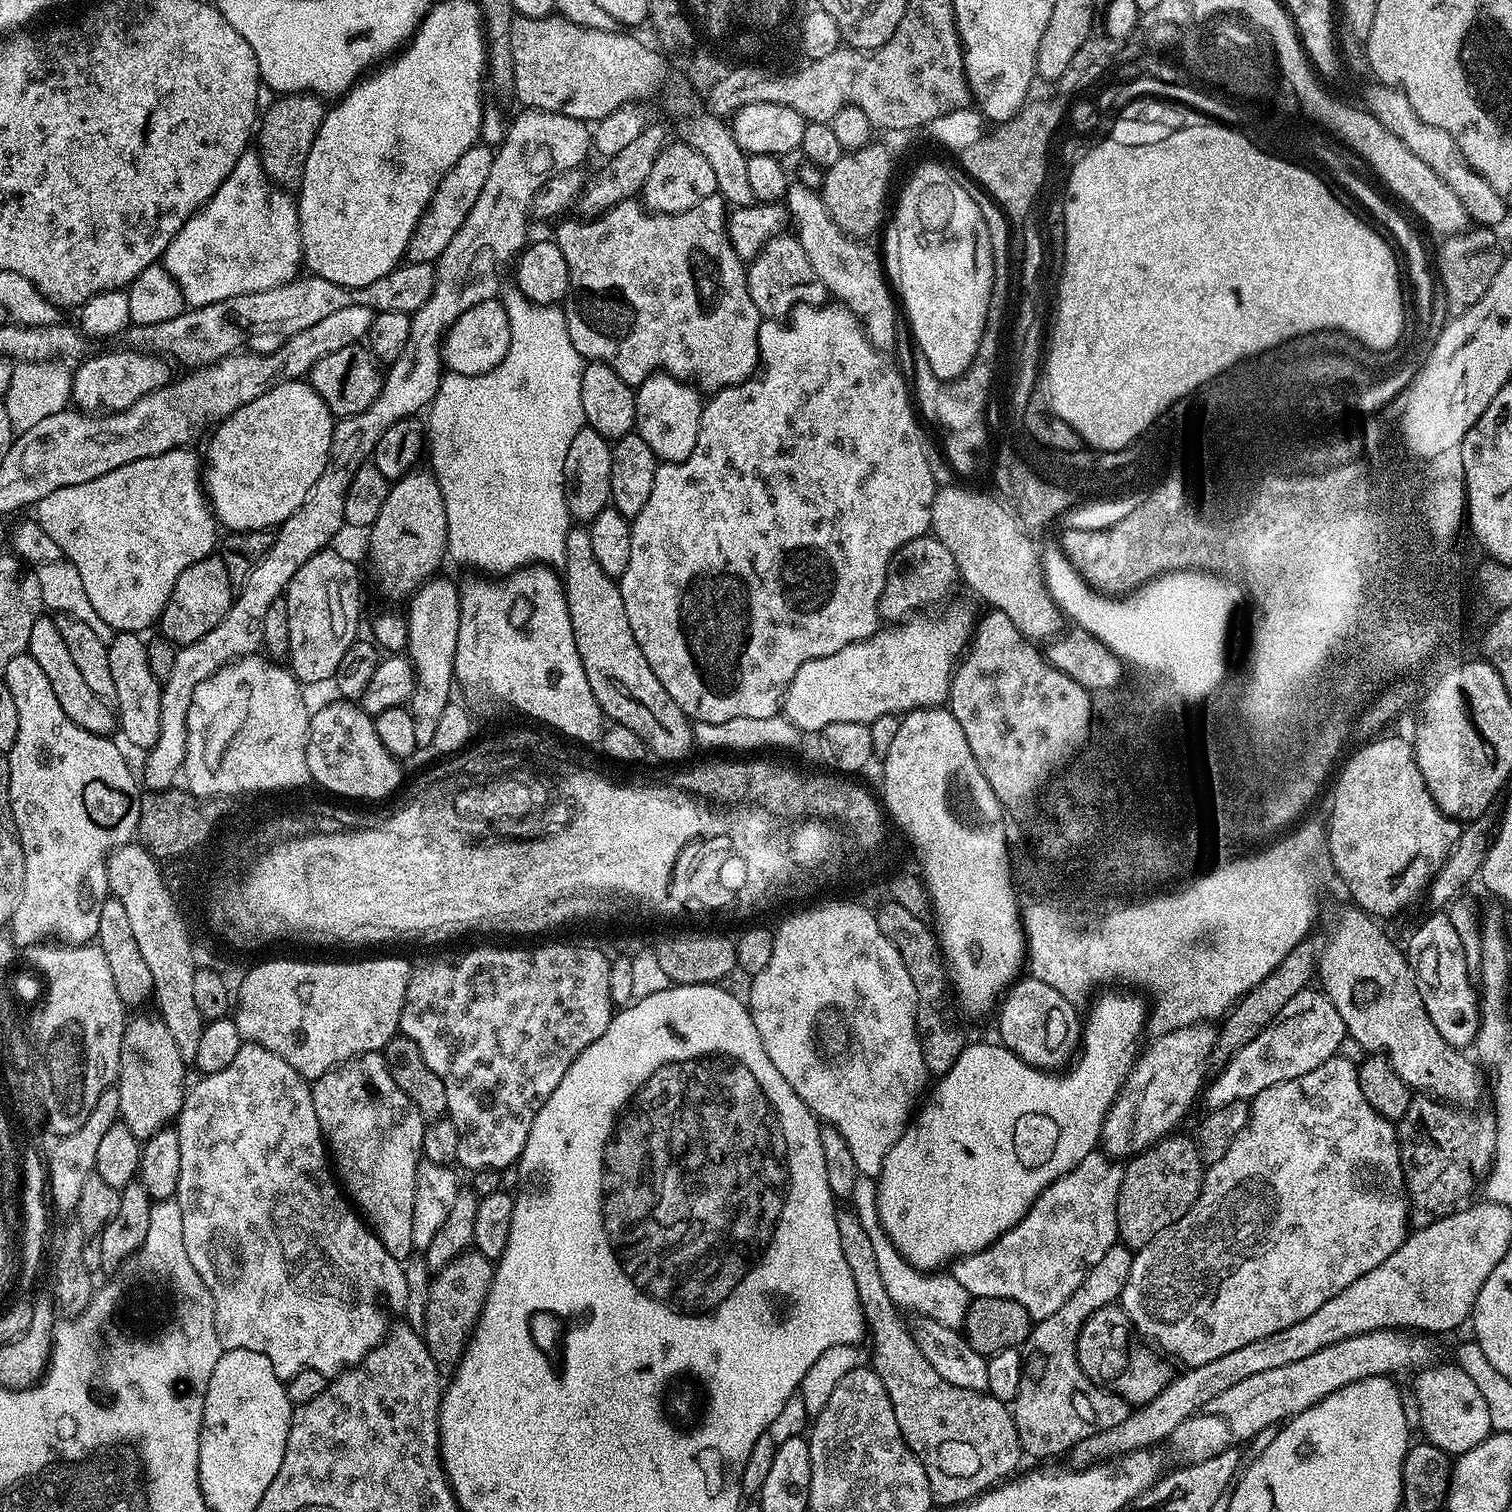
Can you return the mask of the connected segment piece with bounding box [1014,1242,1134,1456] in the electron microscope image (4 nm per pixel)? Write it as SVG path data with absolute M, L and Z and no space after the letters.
M1117 1242L1102 1254L1097 1264L1089 1267L1086 1278L1050 1318L1035 1321L1031 1334L1026 1341L1026 1359L1024 1361L1024 1377L1014 1401L1016 1429L1020 1439L1020 1447L1032 1456L1056 1456L1059 1452L1071 1453L1072 1447L1102 1430L1110 1430L1110 1426L1118 1426L1118 1422L1126 1422L1130 1411L1128 1401L1123 1400L1107 1387L1095 1384L1080 1368L1076 1360L1076 1338L1083 1324L1089 1320L1099 1308L1107 1304L1116 1304L1124 1292L1126 1282L1130 1278L1133 1249L1123 1242Z

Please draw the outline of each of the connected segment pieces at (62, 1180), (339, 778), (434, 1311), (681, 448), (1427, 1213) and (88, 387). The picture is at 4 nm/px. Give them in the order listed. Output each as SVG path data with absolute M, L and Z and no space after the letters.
M115 1086L107 1088L98 1098L97 1105L90 1112L90 1118L74 1130L74 1134L61 1136L55 1141L52 1148L52 1157L47 1157L47 1191L52 1192L52 1204L60 1212L75 1213L78 1200L82 1198L82 1188L86 1186L86 1178L90 1178L96 1171L94 1157L98 1154L98 1145L102 1143L102 1138L110 1131L110 1126L114 1126L120 1120L120 1103L118 1102L118 1090Z
M336 698L333 704L324 704L311 713L308 722L308 745L306 746L306 766L311 783L321 784L328 792L348 802L354 800L384 800L400 784L401 761L395 760L382 746L378 730L374 730L374 719L364 711L359 703L343 698Z
M469 1250L455 1256L441 1272L431 1277L422 1335L441 1373L455 1373L460 1365L490 1294L493 1271L493 1261L487 1260L481 1252Z
M661 370L647 376L635 389L635 394L635 431L644 439L646 446L654 450L657 461L677 464L690 458L690 450L694 450L694 442L698 442L701 393L691 383L678 380Z
M1427 1094L1413 1095L1410 1106L1406 1110L1403 1120L1398 1124L1398 1135L1400 1137L1400 1164L1404 1168L1404 1183L1408 1190L1408 1198L1410 1201L1410 1216L1417 1225L1423 1226L1434 1222L1443 1216L1449 1216L1451 1212L1455 1212L1457 1208L1463 1208L1473 1199L1472 1191L1476 1188L1476 1183L1483 1181L1488 1173L1492 1171L1492 1164L1496 1161L1496 1117L1488 1114L1488 1116L1467 1116L1467 1111L1457 1110L1455 1107L1449 1106L1444 1102L1434 1102L1433 1097Z
M123 351L108 352L105 356L94 357L93 360L85 359L79 365L81 368L75 369L72 378L71 403L79 411L85 414L121 412L134 406L146 394L157 392L159 388L167 388L169 384L173 383L173 365L167 359L147 352Z

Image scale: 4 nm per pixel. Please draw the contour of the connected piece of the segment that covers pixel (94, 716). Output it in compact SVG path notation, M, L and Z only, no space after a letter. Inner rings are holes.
M42 614L34 622L34 630L30 630L30 642L26 652L34 658L34 662L38 662L38 666L42 666L42 674L50 678L50 686L54 686L54 695L58 697L62 710L66 710L66 718L70 718L70 722L99 736L111 737L117 731L115 711L105 701L100 700L98 694L90 690L90 686L86 686L82 673L75 668L70 658L70 649L66 647L66 641L62 638L59 623L51 615Z

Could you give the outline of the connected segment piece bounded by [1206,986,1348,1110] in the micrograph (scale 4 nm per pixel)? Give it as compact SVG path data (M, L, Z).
M1309 986L1303 988L1298 994L1294 994L1294 998L1290 998L1290 1002L1282 1006L1278 1018L1274 1018L1274 1022L1270 1022L1270 1026L1266 1026L1266 1030L1262 1030L1262 1034L1258 1034L1254 1042L1250 1042L1250 1046L1242 1046L1242 1050L1238 1050L1232 1055L1232 1059L1223 1065L1222 1071L1219 1071L1222 1073L1206 1088L1209 1109L1230 1106L1230 1102L1235 1100L1250 1102L1255 1096L1262 1094L1262 1090L1270 1090L1270 1086L1278 1086L1278 1082L1290 1082L1290 1078L1302 1078L1302 1074L1310 1074L1310 1070L1318 1070L1322 1062L1326 1062L1343 1049L1340 1047L1343 1046L1344 1040L1346 1041L1348 1031L1342 1022L1342 1014L1338 1014L1334 1002L1330 1002L1325 992L1317 989L1315 992L1314 989L1315 987Z

